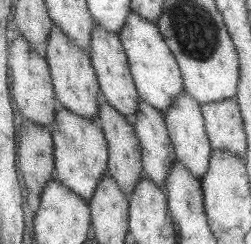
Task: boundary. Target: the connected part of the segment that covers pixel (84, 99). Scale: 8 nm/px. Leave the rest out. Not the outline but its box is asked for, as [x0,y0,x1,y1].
[45,23,100,120]

